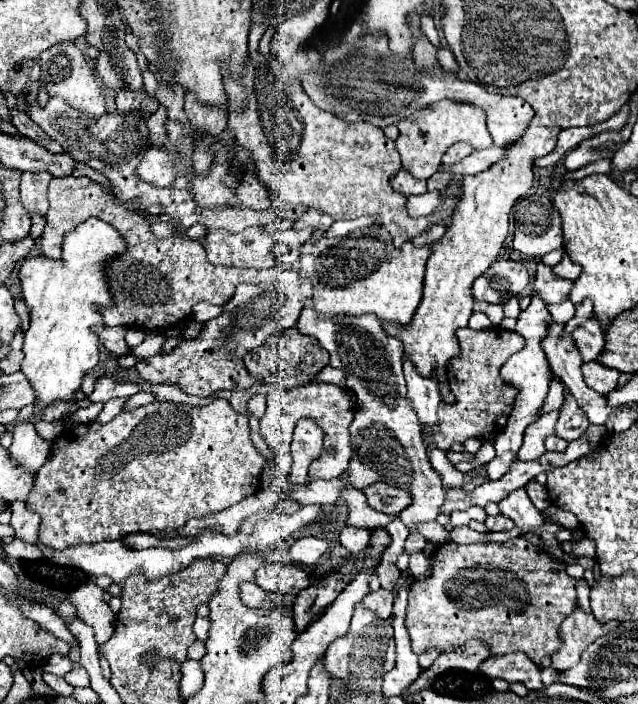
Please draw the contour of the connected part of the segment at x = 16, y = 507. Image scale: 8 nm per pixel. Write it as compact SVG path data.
M23 501L11 503L9 509L11 509L11 513L13 513L11 525L13 525L13 529L15 529L15 537L19 537L19 539L35 545L35 543L37 543L37 531L39 531L39 521L41 521L41 517L39 517L35 511L27 509L27 505L25 505Z

